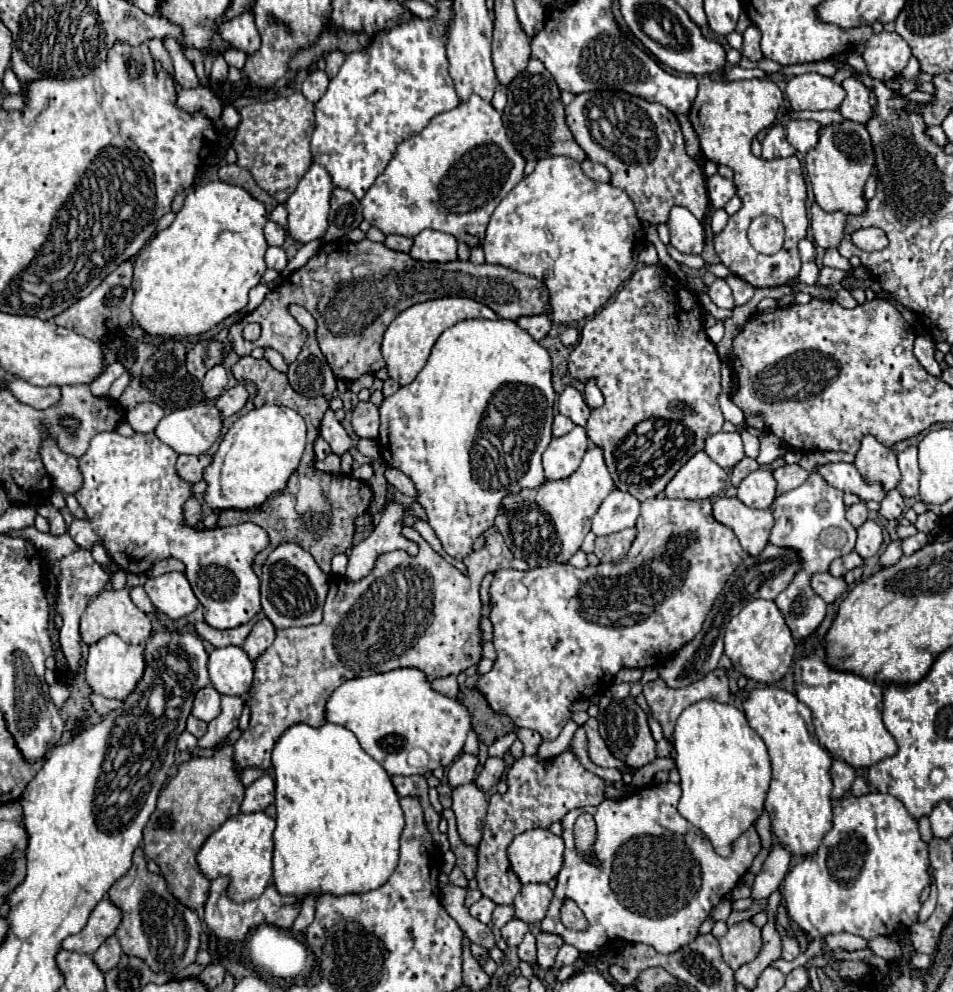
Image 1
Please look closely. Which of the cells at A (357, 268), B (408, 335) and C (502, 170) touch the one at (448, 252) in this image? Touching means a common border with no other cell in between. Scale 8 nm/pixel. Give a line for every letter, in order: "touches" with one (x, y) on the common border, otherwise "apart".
A: touches (431, 261)
B: apart
C: touches (439, 231)

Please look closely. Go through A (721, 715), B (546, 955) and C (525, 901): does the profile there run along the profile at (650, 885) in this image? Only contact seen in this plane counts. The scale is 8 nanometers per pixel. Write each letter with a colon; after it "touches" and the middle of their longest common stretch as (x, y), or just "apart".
A: touches (700, 830)
B: touches (553, 933)
C: touches (547, 908)

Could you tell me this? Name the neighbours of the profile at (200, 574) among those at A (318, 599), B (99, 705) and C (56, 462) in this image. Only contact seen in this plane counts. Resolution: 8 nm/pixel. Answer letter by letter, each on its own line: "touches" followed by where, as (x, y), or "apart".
A: touches (260, 594)
B: apart
C: touches (82, 476)

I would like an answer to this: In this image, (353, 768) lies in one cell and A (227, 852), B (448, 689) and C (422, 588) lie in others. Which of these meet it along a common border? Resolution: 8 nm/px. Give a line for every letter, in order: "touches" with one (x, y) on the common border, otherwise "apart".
A: touches (273, 850)
B: apart
C: touches (283, 733)

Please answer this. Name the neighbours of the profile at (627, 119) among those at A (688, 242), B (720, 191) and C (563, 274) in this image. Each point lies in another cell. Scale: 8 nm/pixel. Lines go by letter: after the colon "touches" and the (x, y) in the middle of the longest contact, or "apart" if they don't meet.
A: touches (687, 209)
B: touches (707, 193)
C: touches (628, 198)

